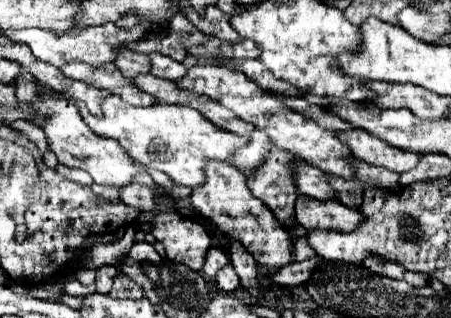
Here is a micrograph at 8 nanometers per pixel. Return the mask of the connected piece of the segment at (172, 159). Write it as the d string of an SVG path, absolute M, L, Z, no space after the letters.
M112 95L102 103L102 117L94 117L82 103L72 103L80 109L86 125L90 125L96 135L116 139L122 149L138 163L158 169L166 173L174 183L192 189L206 183L204 167L208 161L230 161L230 155L250 141L250 137L240 137L214 127L214 123L190 107L166 103L152 107L134 107L124 103L118 95Z

